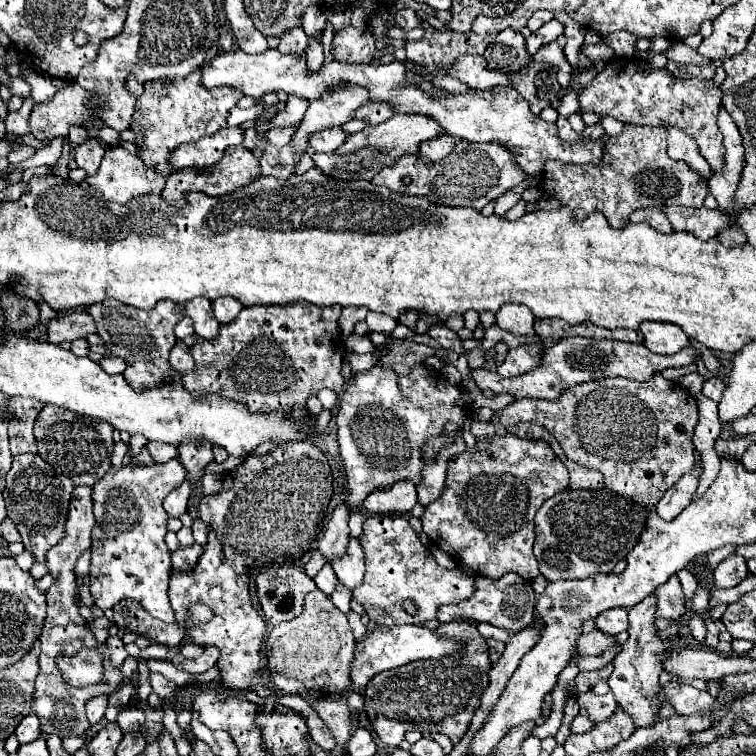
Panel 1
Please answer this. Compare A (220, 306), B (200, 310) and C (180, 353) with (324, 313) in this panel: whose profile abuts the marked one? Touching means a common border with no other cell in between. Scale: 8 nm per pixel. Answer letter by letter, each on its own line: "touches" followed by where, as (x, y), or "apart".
A: touches (234, 319)
B: touches (207, 338)
C: touches (193, 363)

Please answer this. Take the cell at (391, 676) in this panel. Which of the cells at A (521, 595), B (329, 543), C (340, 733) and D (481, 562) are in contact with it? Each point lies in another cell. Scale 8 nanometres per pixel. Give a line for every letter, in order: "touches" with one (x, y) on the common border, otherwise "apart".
A: touches (450, 621)
B: apart
C: touches (363, 703)
D: apart

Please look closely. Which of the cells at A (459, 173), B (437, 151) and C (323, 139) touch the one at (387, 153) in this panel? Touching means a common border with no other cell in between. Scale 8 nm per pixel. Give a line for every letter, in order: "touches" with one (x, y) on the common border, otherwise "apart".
A: touches (393, 162)
B: touches (428, 140)
C: touches (334, 149)

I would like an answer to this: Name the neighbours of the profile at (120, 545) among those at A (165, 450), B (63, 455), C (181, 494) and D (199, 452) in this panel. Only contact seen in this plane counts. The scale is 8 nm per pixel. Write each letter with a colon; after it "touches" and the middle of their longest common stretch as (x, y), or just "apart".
A: touches (166, 461)
B: touches (102, 477)
C: touches (167, 494)
D: touches (183, 467)

